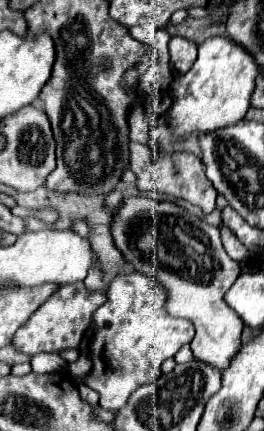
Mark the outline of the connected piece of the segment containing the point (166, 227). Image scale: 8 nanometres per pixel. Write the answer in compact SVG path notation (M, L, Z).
M128 198L116 212L114 220L112 220L112 238L116 248L122 252L124 260L134 264L134 270L146 274L146 276L154 276L156 280L160 280L160 284L164 284L168 288L168 302L166 308L172 316L178 318L186 318L194 324L196 328L196 336L190 344L192 348L192 356L200 362L212 364L218 370L224 370L230 364L230 356L236 354L236 350L240 350L240 336L242 336L242 320L240 316L236 316L236 312L232 308L226 306L224 302L224 292L228 292L228 288L234 284L234 280L240 276L240 264L234 262L222 242L220 242L220 230L216 226L206 224L204 220L188 214L184 208L172 204L172 202L156 202L150 198Z

